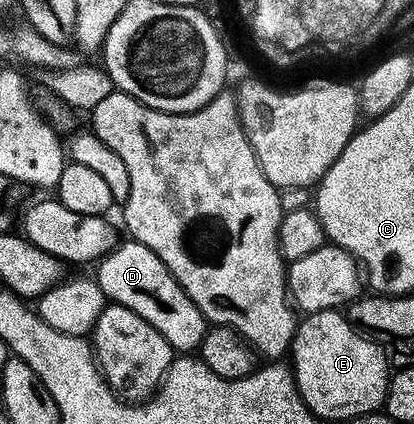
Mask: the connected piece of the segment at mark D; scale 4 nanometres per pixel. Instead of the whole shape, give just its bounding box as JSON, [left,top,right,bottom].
[96,241,208,353]

